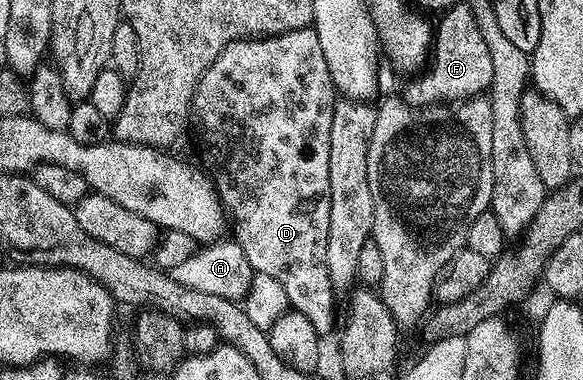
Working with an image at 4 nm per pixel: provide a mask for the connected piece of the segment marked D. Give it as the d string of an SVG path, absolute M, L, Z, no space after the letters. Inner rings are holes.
M313 27L297 28L291 32L282 32L278 36L264 36L249 40L233 40L208 66L208 70L200 78L194 91L194 100L190 103L192 124L198 127L198 136L202 139L201 163L208 169L217 189L222 206L232 221L232 239L244 250L244 258L254 267L255 272L269 274L276 278L280 286L284 286L284 294L288 294L290 308L304 314L308 322L312 322L316 334L320 338L334 328L334 296L336 289L332 286L332 278L328 278L328 262L326 247L328 246L328 222L330 221L330 179L328 178L328 142L332 138L332 114L336 103L336 89L328 74L328 62L324 62L324 50L320 50L320 38Z

